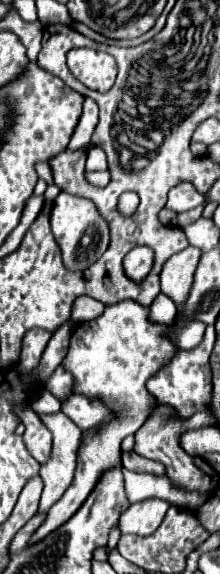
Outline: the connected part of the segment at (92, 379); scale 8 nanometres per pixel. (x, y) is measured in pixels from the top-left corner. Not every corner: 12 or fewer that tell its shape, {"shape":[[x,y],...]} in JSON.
{"shape":[[136,301],[78,323],[74,393],[116,413],[84,433],[74,481],[28,545],[64,525],[154,407],[146,381],[176,351]]}

